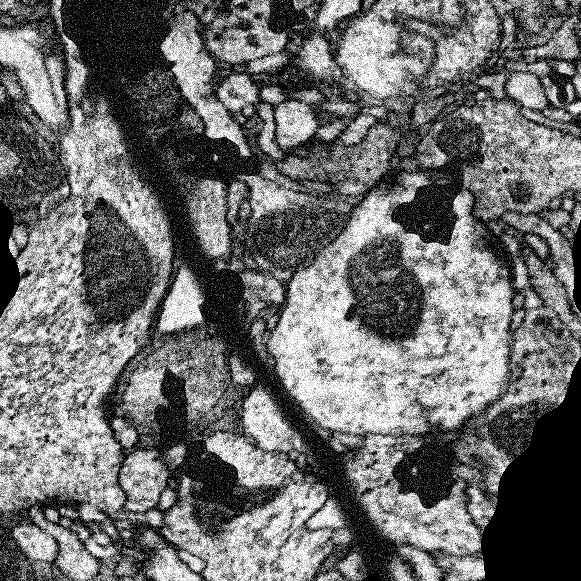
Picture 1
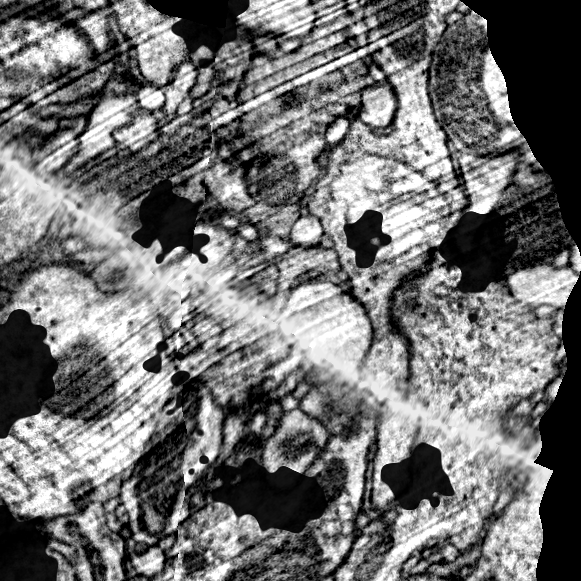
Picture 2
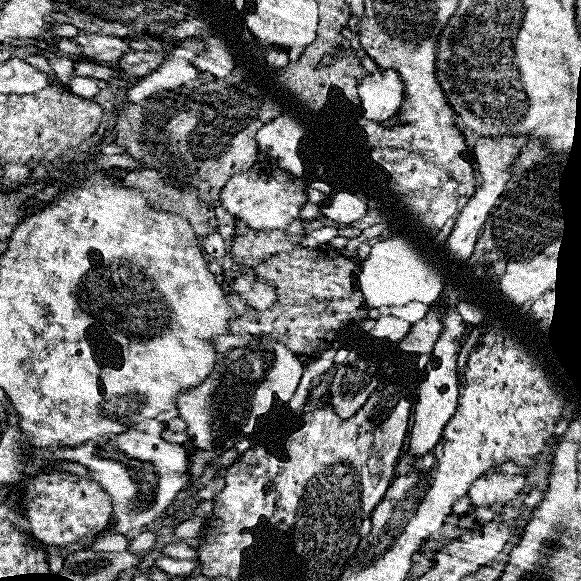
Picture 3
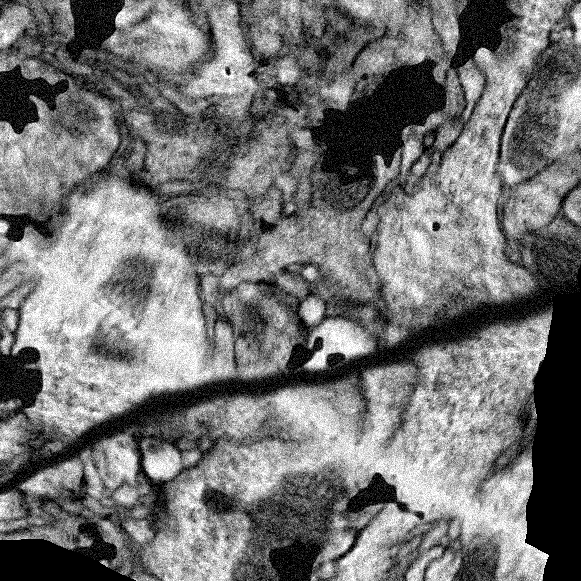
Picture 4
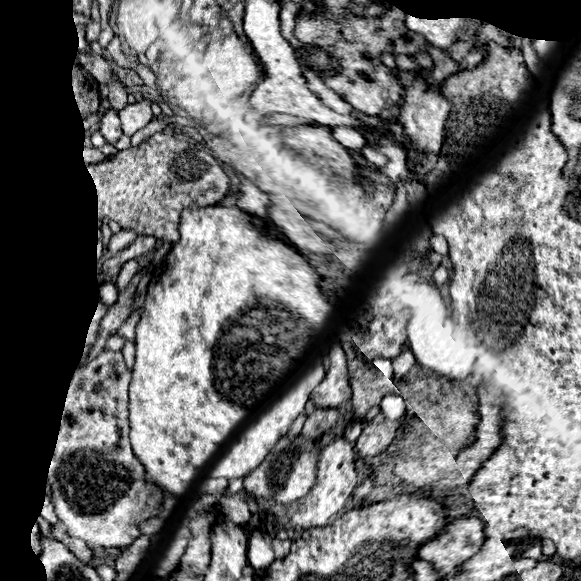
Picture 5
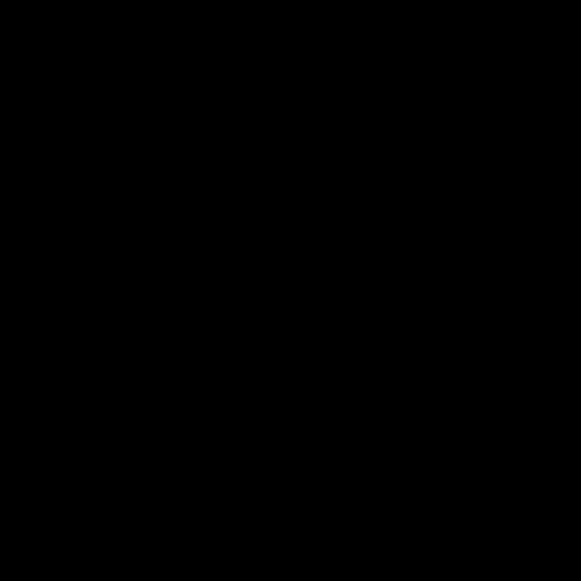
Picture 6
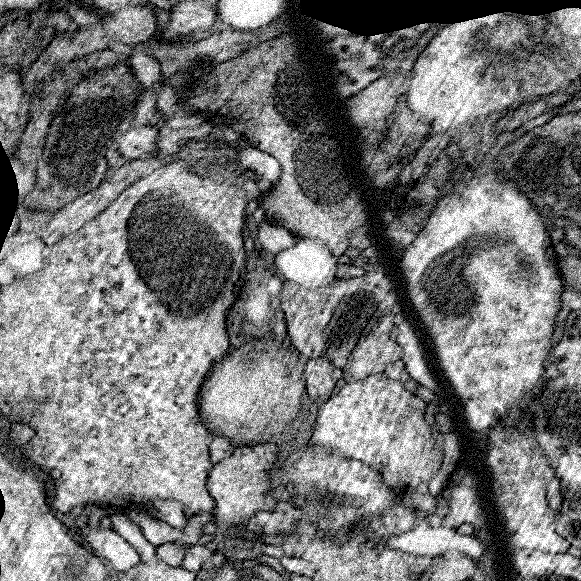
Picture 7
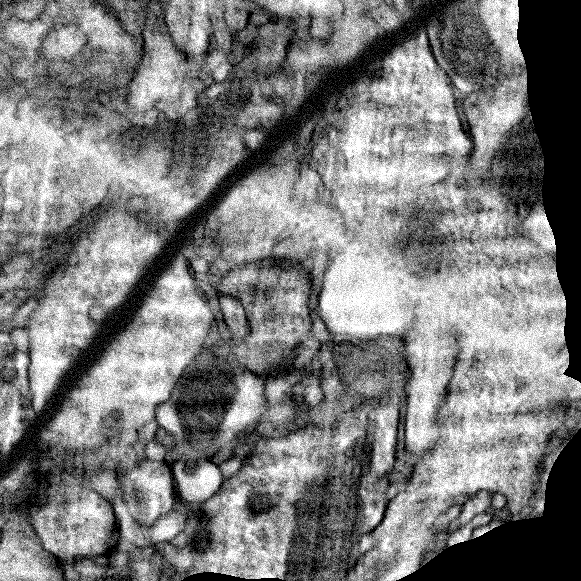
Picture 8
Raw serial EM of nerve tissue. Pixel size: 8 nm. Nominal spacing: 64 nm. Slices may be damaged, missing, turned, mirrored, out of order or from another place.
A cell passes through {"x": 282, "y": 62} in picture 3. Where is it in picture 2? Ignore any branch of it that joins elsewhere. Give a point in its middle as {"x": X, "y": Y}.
{"x": 265, "y": 47}

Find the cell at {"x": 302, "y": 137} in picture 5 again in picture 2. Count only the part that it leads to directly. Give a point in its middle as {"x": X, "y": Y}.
{"x": 143, "y": 127}

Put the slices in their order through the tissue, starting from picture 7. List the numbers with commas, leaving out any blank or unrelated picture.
7, 1, 5, 4, 8, 2, 3

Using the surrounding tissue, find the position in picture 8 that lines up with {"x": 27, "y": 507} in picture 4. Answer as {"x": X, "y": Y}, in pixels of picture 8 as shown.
{"x": 62, "y": 572}

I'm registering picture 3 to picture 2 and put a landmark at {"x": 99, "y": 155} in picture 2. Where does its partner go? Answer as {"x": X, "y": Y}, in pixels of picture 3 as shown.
{"x": 182, "y": 81}

